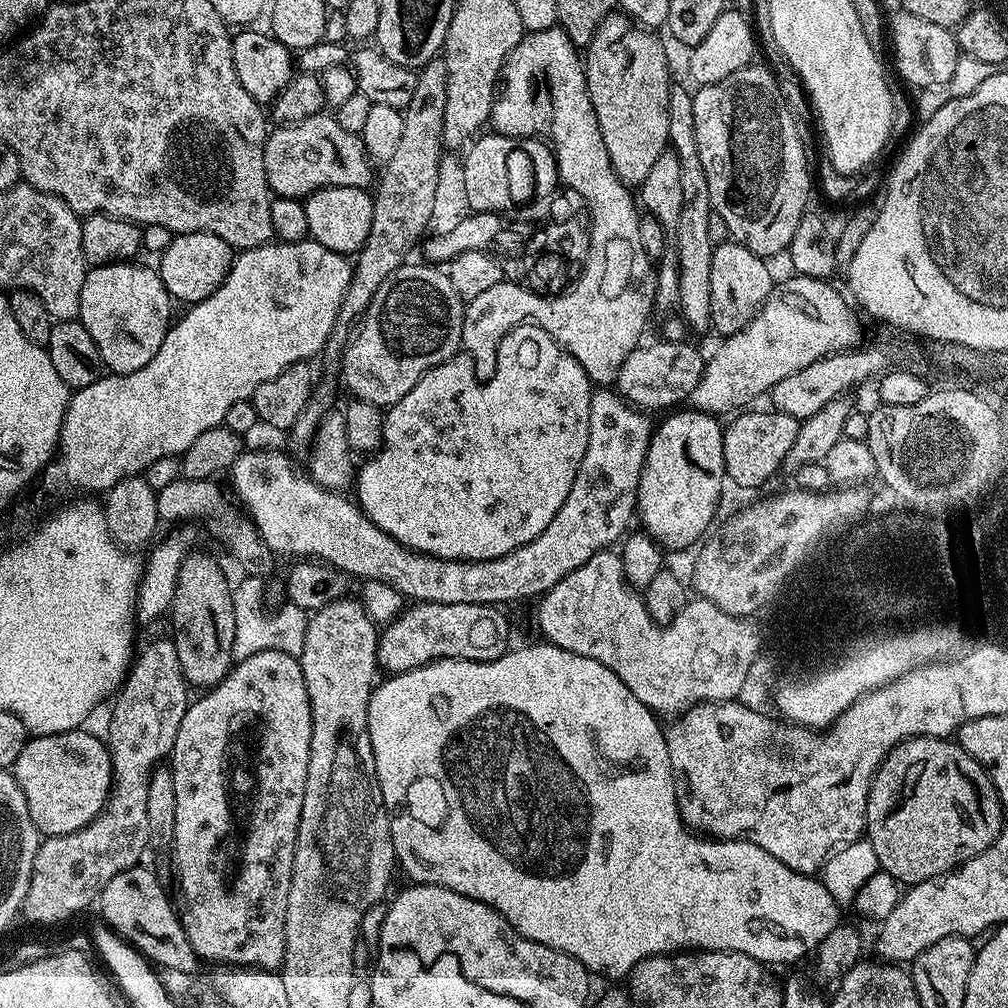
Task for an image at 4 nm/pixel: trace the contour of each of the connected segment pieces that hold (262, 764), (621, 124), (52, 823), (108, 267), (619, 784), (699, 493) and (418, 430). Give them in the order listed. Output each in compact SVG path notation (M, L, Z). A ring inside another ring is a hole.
M262 650L258 654L250 654L250 658L239 661L228 673L227 678L214 688L209 688L203 694L191 701L182 718L182 726L178 726L178 738L174 738L174 746L170 757L170 767L174 774L174 795L178 798L178 811L176 822L174 822L174 838L170 845L172 852L172 864L176 867L176 880L180 883L180 900L184 903L184 908L179 909L180 924L186 930L190 938L190 946L195 950L197 957L208 960L221 960L224 966L247 966L249 968L266 968L276 970L284 963L284 919L286 918L286 902L290 894L290 878L292 877L292 867L294 866L294 846L296 845L296 831L298 830L298 817L302 810L302 798L306 794L306 770L310 762L310 738L312 737L312 711L310 710L310 698L306 690L304 675L300 669L300 661L290 654L282 654L282 650Z
M616 10L605 17L586 47L584 77L594 114L598 118L598 130L602 130L602 142L606 146L606 154L610 156L610 166L614 166L614 174L618 174L620 181L629 186L646 182L646 174L650 174L654 162L658 162L660 155L669 147L668 103L674 84L668 81L668 56L656 35L655 31L637 26L631 16Z
M84 731L32 736L10 769L18 786L22 786L22 794L26 794L30 818L34 818L41 837L74 834L85 828L103 812L114 787L107 743Z
M117 262L114 264L97 264L89 267L84 273L82 282L82 298L80 299L80 323L90 330L90 338L94 338L94 346L98 346L98 354L102 358L105 369L112 374L123 374L142 370L154 354L158 354L158 346L162 346L162 338L166 338L168 329L173 323L172 295L166 290L159 271L155 267L147 268L137 262Z
M547 642L539 643L528 644L525 648L513 647L496 660L434 660L431 664L423 664L422 667L412 668L409 672L397 672L389 675L385 684L380 682L375 685L368 703L368 733L370 734L372 753L376 763L376 777L380 783L382 798L388 811L390 834L396 851L396 863L402 869L402 872L404 868L405 874L410 878L409 881L449 888L466 898L474 898L478 902L490 906L501 918L510 922L510 926L515 932L522 934L527 940L533 940L542 946L550 946L554 950L570 954L575 960L582 962L582 966L587 968L589 973L596 975L597 972L598 975L612 980L608 982L623 981L631 973L633 966L645 960L647 956L676 954L681 950L737 952L738 954L746 954L765 966L792 964L795 960L802 959L807 952L808 955L815 953L816 947L822 942L822 938L826 938L826 934L830 934L830 930L834 930L842 923L842 916L840 916L842 906L834 898L834 894L830 894L830 890L826 890L823 879L807 872L794 870L790 866L786 866L786 862L778 862L778 858L774 858L774 854L762 850L762 846L755 844L751 838L702 838L704 840L699 840L696 837L699 835L689 831L680 816L678 780L672 771L672 763L668 753L668 738L665 729L663 727L660 729L659 722L661 723L661 721L658 719L657 713L653 712L651 708L647 708L642 702L638 702L638 698L634 698L634 694L630 694L626 682L622 682L618 678L618 674L606 670L606 666L602 666L602 662L594 662L594 658L582 658L570 650L562 650Z
M673 411L668 414L673 416L655 425L636 495L643 531L669 553L690 547L704 531L707 533L713 527L720 491L726 485L721 421L710 412L680 411Z
M519 324L517 328L510 330L510 334L506 334L506 338L502 338L496 351L496 369L489 380L482 382L478 379L474 362L467 354L457 354L451 356L446 363L434 366L429 372L422 374L414 390L410 390L406 398L385 411L379 449L365 459L368 461L361 468L359 465L354 476L355 503L378 530L390 534L390 538L416 552L424 552L427 556L437 556L443 560L502 558L518 550L518 546L526 546L534 538L538 538L538 534L542 534L542 530L546 530L546 526L554 522L554 514L562 510L562 502L566 502L570 486L574 486L574 478L586 454L586 442L590 438L590 398L593 391L594 385L588 379L586 370L582 370L582 366L551 334L537 324Z

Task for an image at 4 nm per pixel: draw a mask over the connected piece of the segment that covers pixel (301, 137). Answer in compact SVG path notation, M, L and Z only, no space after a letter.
M332 114L273 127L264 142L264 165L269 189L276 196L295 200L307 198L319 188L330 186L367 189L368 183L374 180L374 165L368 158L363 139L355 132L342 130Z

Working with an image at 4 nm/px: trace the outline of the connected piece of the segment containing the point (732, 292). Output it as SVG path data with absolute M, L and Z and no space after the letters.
M729 242L713 247L710 258L710 314L712 328L720 331L721 337L741 332L771 296L774 279L771 270L764 264L767 264L765 257L756 256L741 244Z

